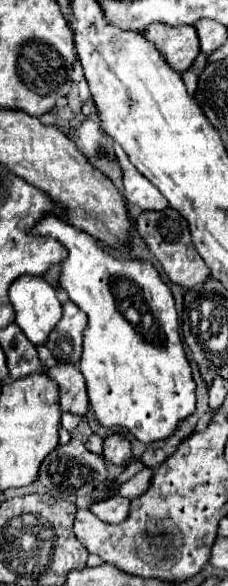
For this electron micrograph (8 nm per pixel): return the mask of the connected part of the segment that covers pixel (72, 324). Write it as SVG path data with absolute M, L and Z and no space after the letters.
M67 301L63 305L63 317L55 325L55 331L51 331L45 341L45 347L53 353L57 363L71 363L71 365L79 363L85 325L87 317L81 313L81 309L73 301Z

